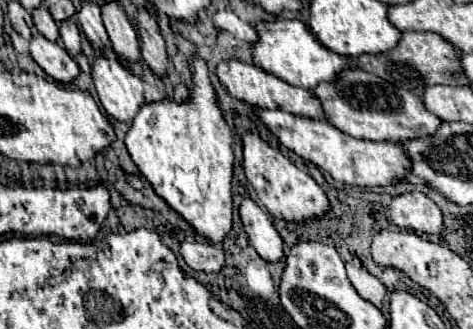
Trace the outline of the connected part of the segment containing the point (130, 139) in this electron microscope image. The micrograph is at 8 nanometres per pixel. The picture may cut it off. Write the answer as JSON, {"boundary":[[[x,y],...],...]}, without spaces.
{"boundary":[[[200,56],[194,58],[190,96],[190,102],[182,104],[176,104],[172,98],[144,104],[138,116],[134,118],[130,130],[126,132],[124,144],[132,162],[138,166],[140,174],[152,184],[154,192],[190,226],[194,226],[194,230],[200,236],[218,244],[226,238],[226,234],[232,228],[232,134],[218,104],[218,96],[210,84],[206,62]]]}

